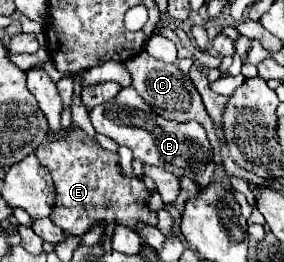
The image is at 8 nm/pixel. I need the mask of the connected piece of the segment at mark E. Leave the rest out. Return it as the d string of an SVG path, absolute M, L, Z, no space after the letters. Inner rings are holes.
M74 125L74 131L58 143L42 143L34 155L50 171L56 183L56 205L50 219L68 235L82 237L98 223L126 225L134 231L138 223L152 227L158 225L158 215L148 211L150 191L146 189L144 181L136 177L124 177L118 165L118 153L102 149L78 125Z

